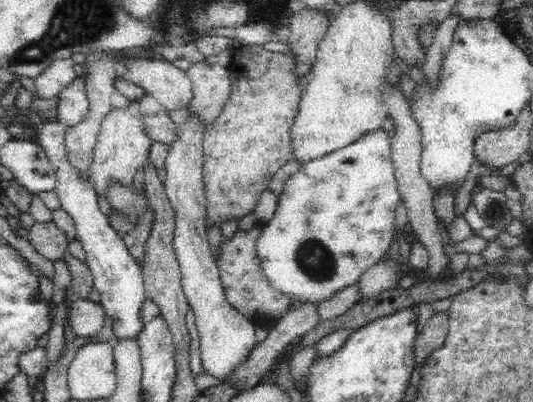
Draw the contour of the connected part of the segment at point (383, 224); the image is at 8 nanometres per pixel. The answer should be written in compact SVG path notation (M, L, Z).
M383 129L365 134L351 145L343 147L343 149L337 149L337 151L324 154L323 157L305 162L301 166L301 169L298 169L297 173L294 173L289 178L289 181L285 182L284 190L277 195L278 204L276 205L276 212L267 223L262 225L262 232L258 237L256 245L261 267L263 268L265 277L271 282L273 289L277 289L277 291L285 295L296 297L296 299L301 301L318 303L324 299L329 299L329 297L333 296L337 291L341 291L347 285L356 284L357 279L367 269L373 267L383 255L386 255L391 242L394 240L396 207L401 201L391 157L391 142L392 139L389 138L389 135Z

